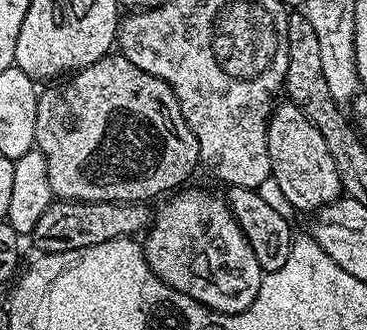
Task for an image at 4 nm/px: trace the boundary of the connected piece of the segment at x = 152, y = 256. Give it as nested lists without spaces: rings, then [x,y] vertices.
[[[189,189],[175,192],[169,198],[171,201],[159,213],[157,210],[153,214],[152,224],[144,237],[146,262],[164,283],[196,299],[200,304],[207,305],[209,309],[218,313],[244,311],[254,302],[260,291],[264,276],[260,263],[256,263],[256,255],[252,255],[252,247],[248,247],[248,239],[226,204],[225,196],[218,194],[217,197],[206,189]]]

